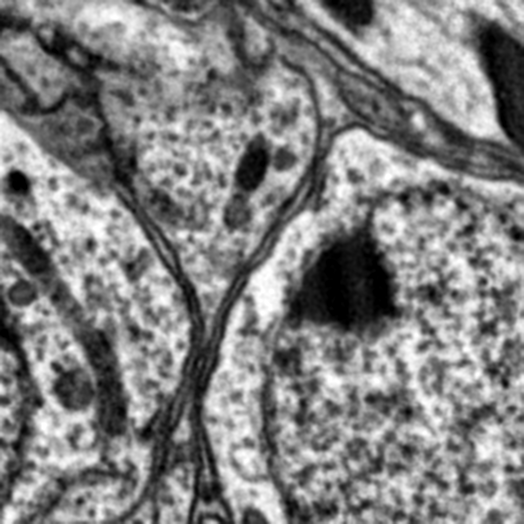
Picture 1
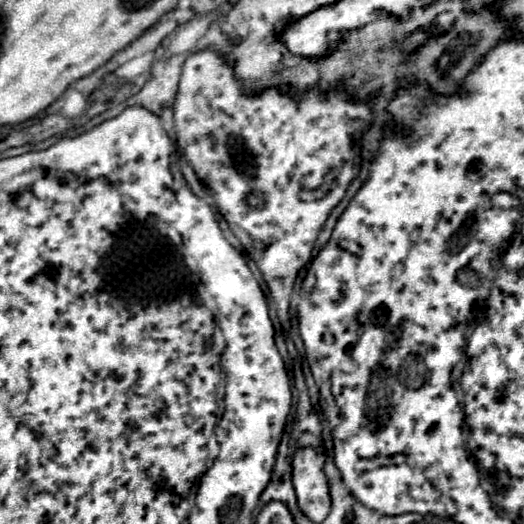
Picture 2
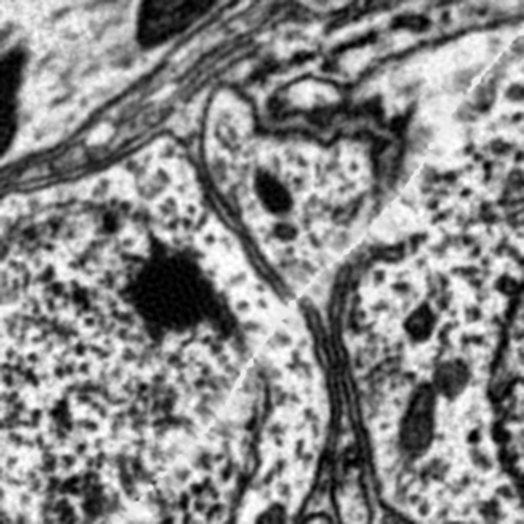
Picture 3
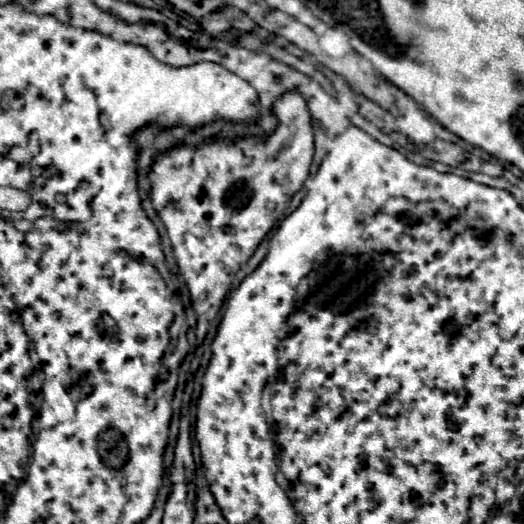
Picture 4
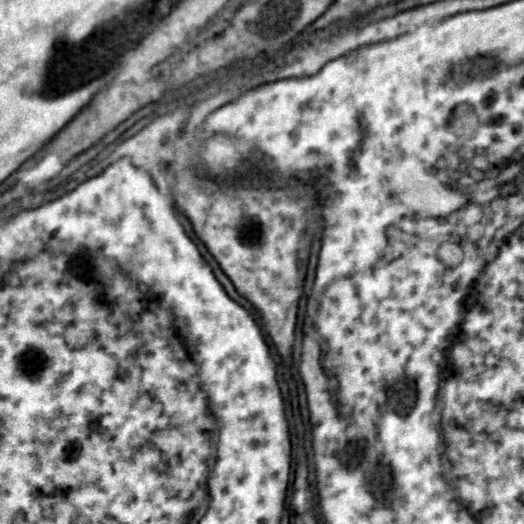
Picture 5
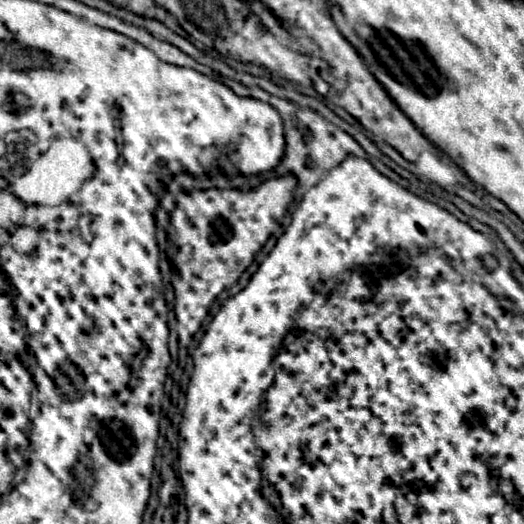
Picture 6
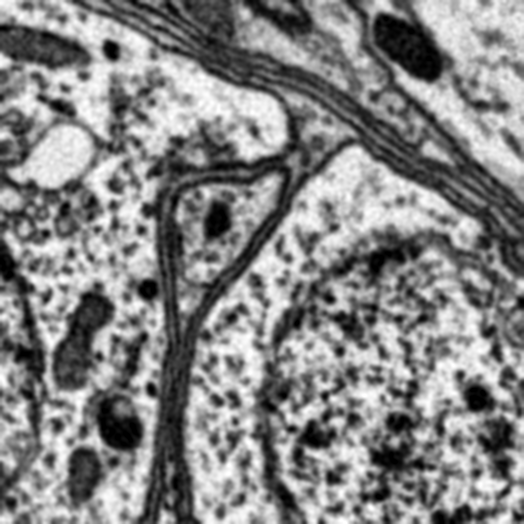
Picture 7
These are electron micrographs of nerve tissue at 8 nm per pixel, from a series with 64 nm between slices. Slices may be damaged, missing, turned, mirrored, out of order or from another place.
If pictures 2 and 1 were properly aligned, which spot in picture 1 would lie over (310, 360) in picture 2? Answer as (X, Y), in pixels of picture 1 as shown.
(179, 377)

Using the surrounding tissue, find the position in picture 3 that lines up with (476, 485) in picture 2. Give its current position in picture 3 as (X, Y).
(517, 493)

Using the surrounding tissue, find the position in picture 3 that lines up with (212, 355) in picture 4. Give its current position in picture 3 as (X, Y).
(317, 347)

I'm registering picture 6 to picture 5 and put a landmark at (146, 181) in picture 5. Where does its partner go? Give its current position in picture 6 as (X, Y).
(330, 175)

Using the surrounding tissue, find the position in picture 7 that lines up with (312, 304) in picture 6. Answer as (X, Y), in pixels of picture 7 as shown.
(312, 287)

